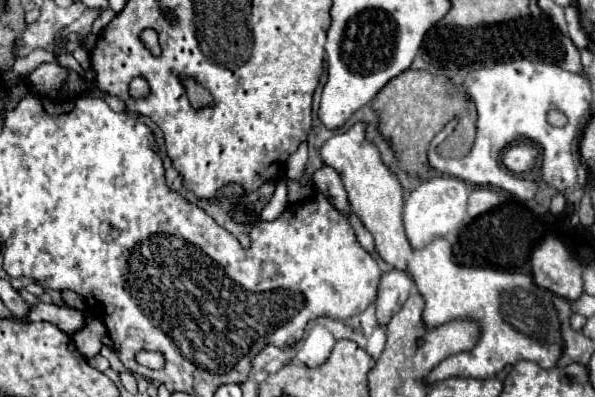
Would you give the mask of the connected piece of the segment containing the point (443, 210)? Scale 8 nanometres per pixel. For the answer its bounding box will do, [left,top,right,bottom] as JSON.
[403,176,469,248]

